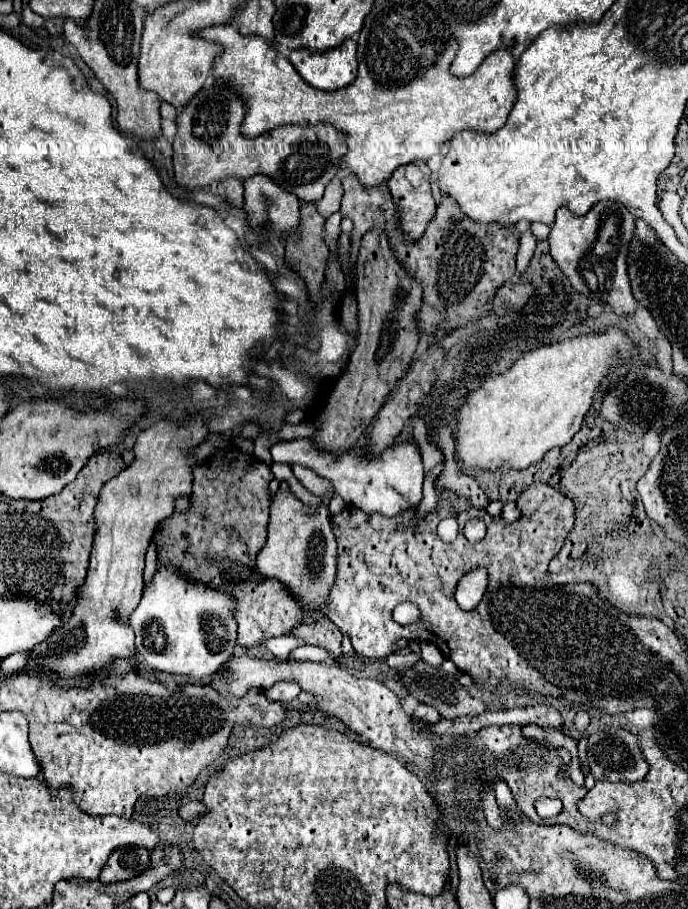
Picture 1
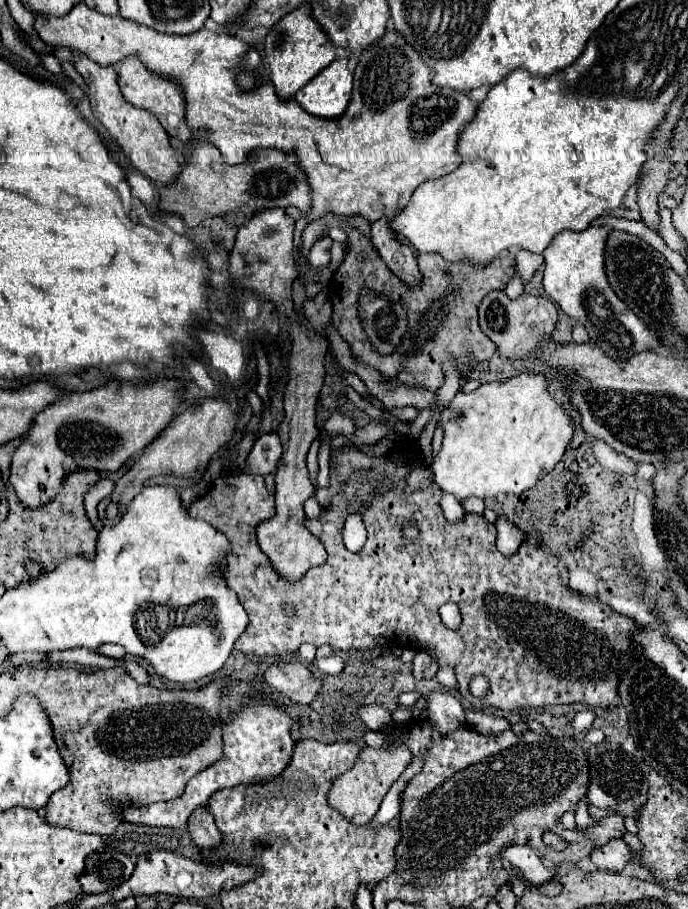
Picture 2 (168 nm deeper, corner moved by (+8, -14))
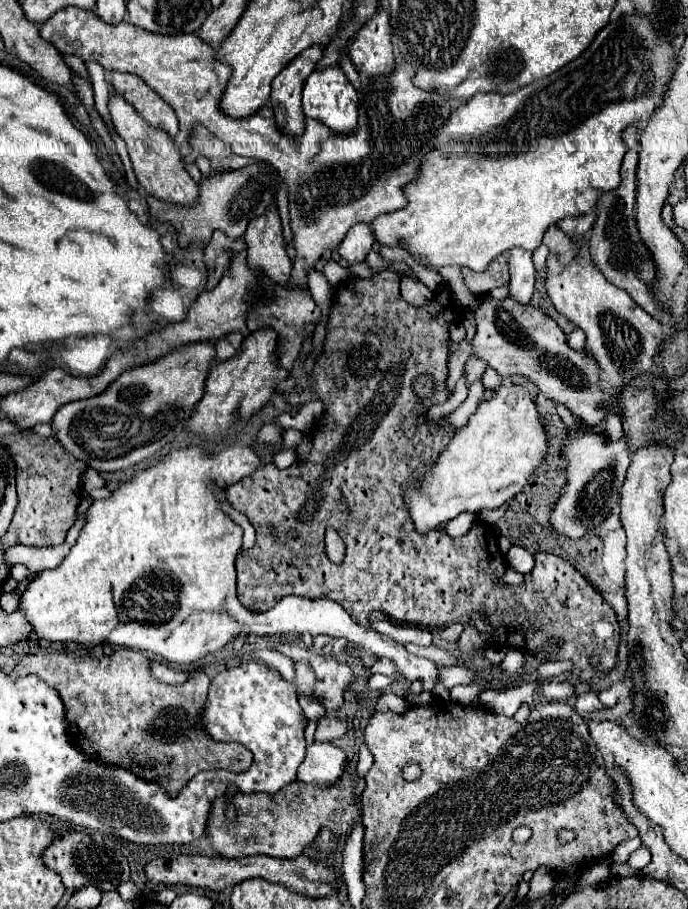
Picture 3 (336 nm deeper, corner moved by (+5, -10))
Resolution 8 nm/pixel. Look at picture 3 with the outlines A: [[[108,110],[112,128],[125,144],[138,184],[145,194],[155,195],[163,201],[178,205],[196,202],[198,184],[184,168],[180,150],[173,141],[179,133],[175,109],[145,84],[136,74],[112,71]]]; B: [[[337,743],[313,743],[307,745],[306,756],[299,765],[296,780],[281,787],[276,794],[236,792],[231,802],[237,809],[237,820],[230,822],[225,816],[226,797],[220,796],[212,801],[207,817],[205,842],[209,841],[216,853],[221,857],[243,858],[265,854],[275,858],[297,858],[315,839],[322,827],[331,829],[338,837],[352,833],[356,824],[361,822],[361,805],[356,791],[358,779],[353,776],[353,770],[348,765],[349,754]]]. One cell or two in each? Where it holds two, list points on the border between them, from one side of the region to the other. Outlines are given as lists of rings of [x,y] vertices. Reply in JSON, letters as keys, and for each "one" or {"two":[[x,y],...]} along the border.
{"A":{"two":[[111,88],[150,125],[161,127],[172,137]]},"B":{"two":[[347,765],[343,767],[334,783],[321,786],[296,779]]}}

